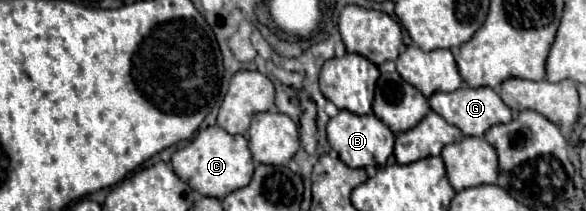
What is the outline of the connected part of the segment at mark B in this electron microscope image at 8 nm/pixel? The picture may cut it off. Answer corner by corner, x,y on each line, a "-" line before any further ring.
342,110
338,116
334,116
328,122
326,132
328,132
330,146
336,148
340,160
344,164
348,164
350,168
378,168
378,166
384,166
386,160
390,158
392,150
394,150
394,134
374,114
356,116
356,114
350,114
348,110

